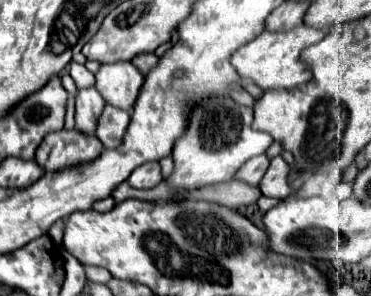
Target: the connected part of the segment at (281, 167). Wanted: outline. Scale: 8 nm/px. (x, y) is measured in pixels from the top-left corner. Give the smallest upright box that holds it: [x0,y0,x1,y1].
[259,156,295,200]

